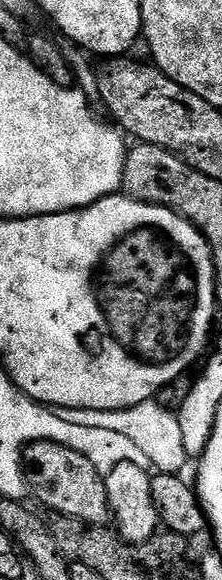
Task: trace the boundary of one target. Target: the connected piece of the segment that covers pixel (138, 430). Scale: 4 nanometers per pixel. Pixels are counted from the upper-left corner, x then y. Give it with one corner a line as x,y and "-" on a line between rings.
156,402
137,404
124,410
84,410
83,408
56,408
52,415
63,422
73,422
76,426
89,426
99,430
113,430
116,434
124,434
148,458
150,468
158,472
181,473
182,467
188,463
184,450
184,437
180,431
180,422
175,413
168,411

